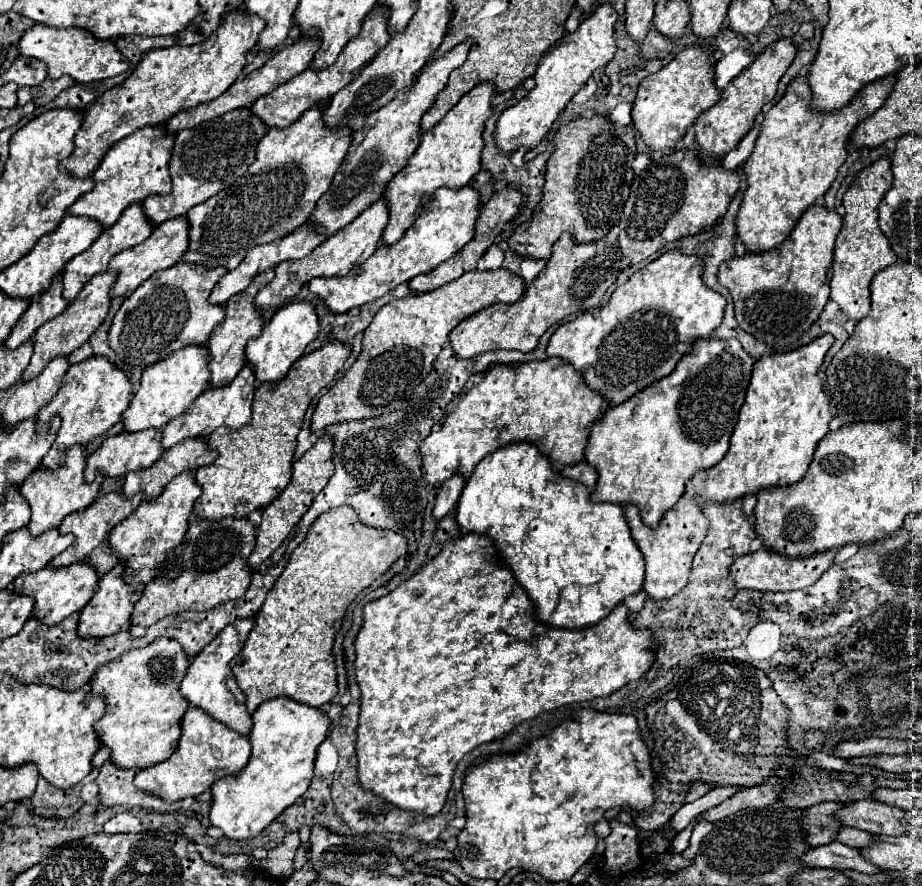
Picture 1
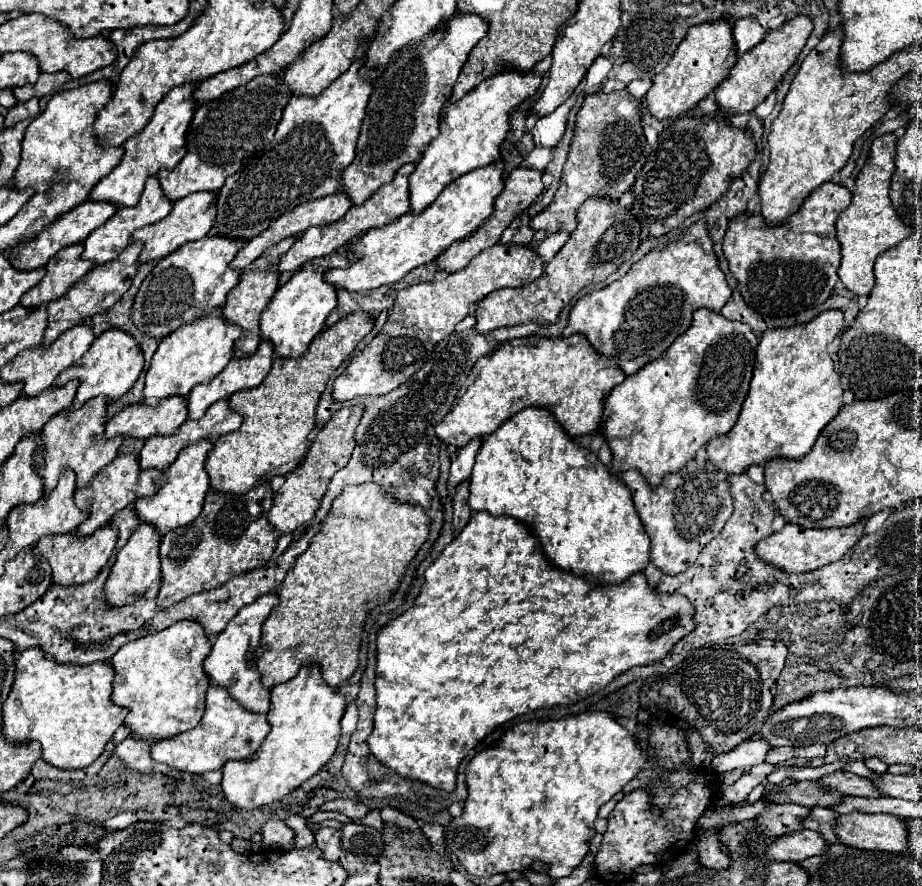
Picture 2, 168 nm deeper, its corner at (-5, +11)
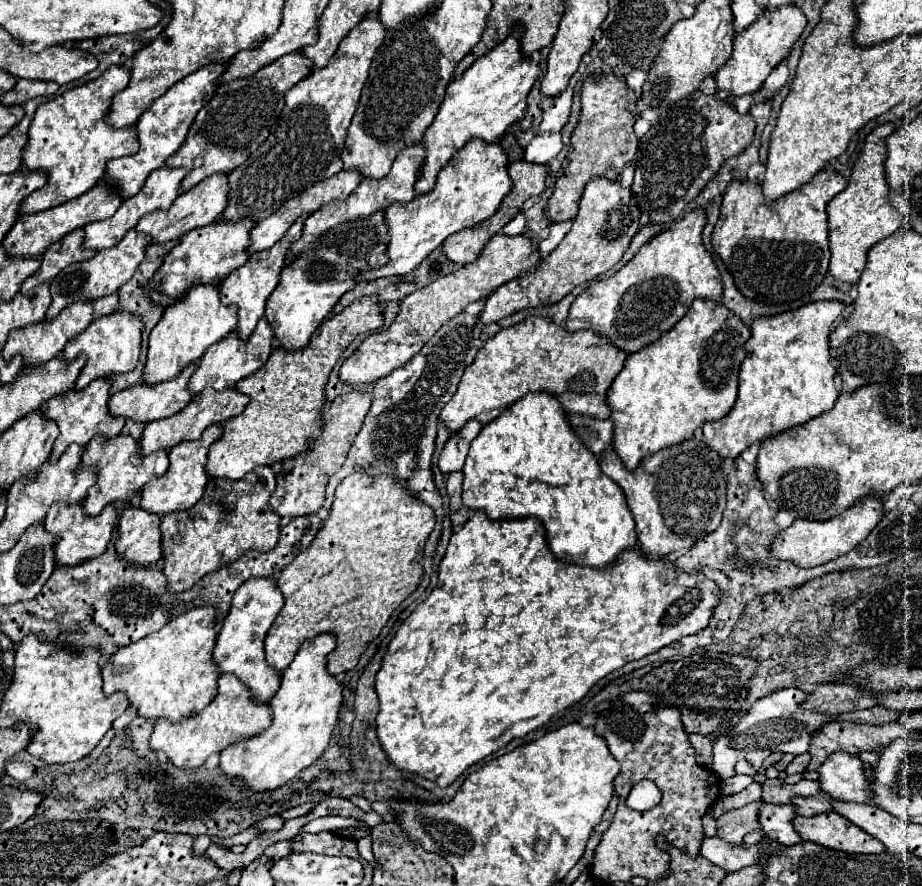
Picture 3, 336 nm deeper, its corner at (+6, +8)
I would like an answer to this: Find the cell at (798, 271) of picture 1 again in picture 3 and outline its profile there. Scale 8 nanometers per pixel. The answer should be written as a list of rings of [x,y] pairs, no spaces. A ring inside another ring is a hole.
[[[823,169],[819,177],[813,177],[809,183],[805,183],[791,195],[785,195],[783,199],[779,199],[779,203],[769,203],[769,205],[763,203],[759,183],[739,181],[727,187],[727,193],[721,205],[721,215],[713,229],[713,249],[725,261],[725,267],[731,273],[739,293],[745,299],[763,305],[765,315],[779,315],[779,313],[785,313],[787,309],[797,307],[797,301],[801,301],[805,295],[815,291],[817,285],[821,285],[829,269],[825,207],[845,187],[847,187],[847,181],[837,171],[831,171],[831,169]]]

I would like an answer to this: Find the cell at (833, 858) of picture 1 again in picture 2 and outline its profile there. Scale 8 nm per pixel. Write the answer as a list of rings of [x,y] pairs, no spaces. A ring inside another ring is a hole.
[[[802,830],[792,832],[786,836],[780,836],[770,844],[770,852],[766,852],[766,860],[778,860],[778,862],[802,862],[810,856],[822,854],[828,844],[818,832]]]

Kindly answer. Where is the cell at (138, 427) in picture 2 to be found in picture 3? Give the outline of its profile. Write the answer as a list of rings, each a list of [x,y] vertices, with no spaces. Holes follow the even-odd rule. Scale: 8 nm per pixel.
[[[187,367],[179,379],[173,379],[171,383],[159,383],[159,387],[139,385],[119,391],[119,395],[111,395],[109,415],[151,423],[179,413],[191,401],[191,395],[187,395],[187,383],[193,371],[195,367]]]

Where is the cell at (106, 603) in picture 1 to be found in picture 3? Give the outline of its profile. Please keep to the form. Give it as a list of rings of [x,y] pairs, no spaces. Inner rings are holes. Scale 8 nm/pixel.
[[[129,507],[119,517],[119,531],[115,541],[117,557],[131,567],[149,567],[161,559],[161,517],[151,515],[139,507]]]

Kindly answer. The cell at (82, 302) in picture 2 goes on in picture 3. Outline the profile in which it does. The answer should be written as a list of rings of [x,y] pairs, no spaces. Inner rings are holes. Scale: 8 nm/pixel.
[[[131,229],[131,231],[127,231],[125,239],[119,241],[115,247],[111,247],[107,251],[99,251],[93,259],[87,259],[83,263],[73,263],[71,267],[63,269],[51,281],[53,303],[51,303],[45,319],[55,319],[71,303],[77,303],[77,301],[95,301],[95,299],[101,299],[101,297],[107,297],[107,295],[115,293],[123,283],[127,283],[133,277],[137,265],[143,261],[147,245],[149,245],[147,235],[137,233],[137,231]]]

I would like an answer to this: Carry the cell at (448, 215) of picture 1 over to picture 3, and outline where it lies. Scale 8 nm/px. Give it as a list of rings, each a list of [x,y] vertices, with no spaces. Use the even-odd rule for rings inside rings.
[[[477,139],[469,141],[467,147],[463,147],[455,159],[451,159],[437,175],[437,183],[433,191],[427,195],[417,195],[411,203],[393,203],[391,207],[385,209],[385,223],[389,229],[389,243],[387,243],[387,265],[365,271],[355,277],[357,283],[363,281],[375,281],[379,277],[389,277],[389,275],[405,275],[411,273],[413,269],[419,267],[419,263],[433,251],[437,249],[449,235],[473,227],[487,217],[491,217],[501,199],[509,193],[511,189],[511,179],[507,173],[507,155],[501,149],[501,145],[491,143],[485,145]]]

